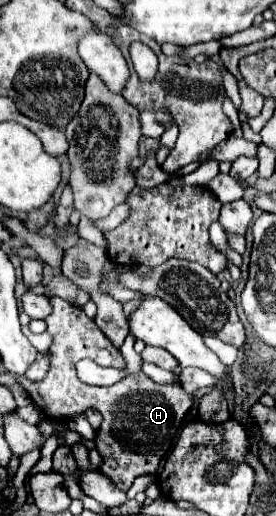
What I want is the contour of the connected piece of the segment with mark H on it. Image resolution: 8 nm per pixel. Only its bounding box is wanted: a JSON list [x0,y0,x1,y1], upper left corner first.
[27,297,195,491]

